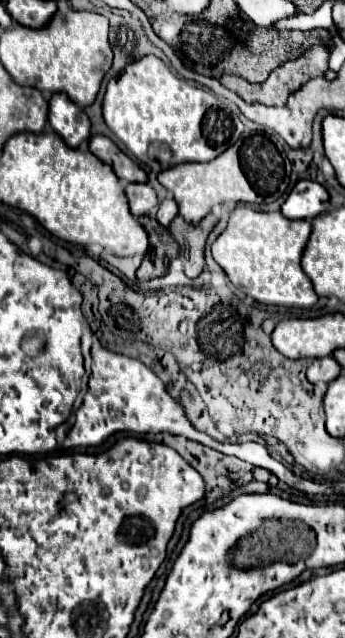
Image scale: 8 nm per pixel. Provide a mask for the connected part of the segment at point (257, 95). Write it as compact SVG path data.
M315 45L311 47L309 51L305 51L299 59L289 61L289 63L283 63L281 67L277 67L277 69L269 75L269 79L263 81L263 83L253 85L253 83L245 81L245 79L241 79L241 77L237 77L237 75L223 75L219 81L221 81L227 89L231 89L231 91L235 91L237 95L241 95L247 103L283 105L283 103L287 101L287 97L289 97L293 91L297 91L301 85L305 85L309 79L313 79L313 77L325 77L327 69L329 69L329 51L327 51L325 45Z

